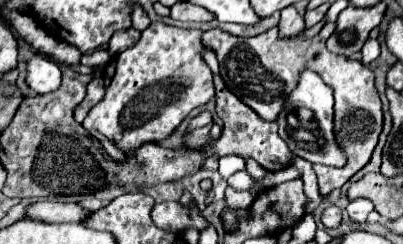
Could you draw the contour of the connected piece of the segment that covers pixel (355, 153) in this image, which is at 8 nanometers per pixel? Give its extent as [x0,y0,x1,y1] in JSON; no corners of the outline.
[202,24,382,194]

